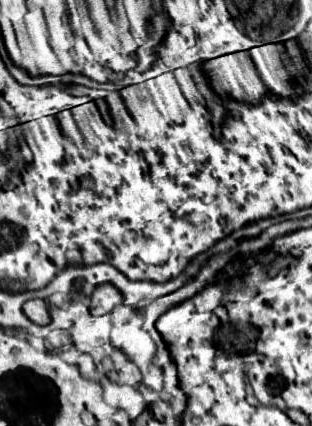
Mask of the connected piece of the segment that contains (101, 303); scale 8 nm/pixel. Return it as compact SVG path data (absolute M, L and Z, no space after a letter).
M102 284L100 288L96 288L96 292L90 296L90 314L92 316L102 316L102 314L110 314L114 306L122 304L122 296L120 292L116 292L116 288L112 288L112 284Z

